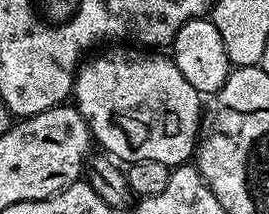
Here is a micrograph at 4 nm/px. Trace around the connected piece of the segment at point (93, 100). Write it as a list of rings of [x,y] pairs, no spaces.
[[[146,54],[150,56],[102,56],[99,60],[94,60],[83,63],[79,67],[75,81],[74,90],[72,93],[73,103],[76,105],[78,112],[88,122],[90,133],[93,139],[102,146],[106,154],[109,154],[115,161],[133,162],[135,160],[147,160],[148,162],[164,162],[171,166],[185,164],[195,155],[196,145],[198,143],[198,130],[200,127],[200,117],[204,111],[203,101],[200,99],[200,94],[188,82],[188,78],[184,78],[184,74],[180,74],[180,70],[175,66],[173,59],[169,55],[158,56],[162,54]]]

